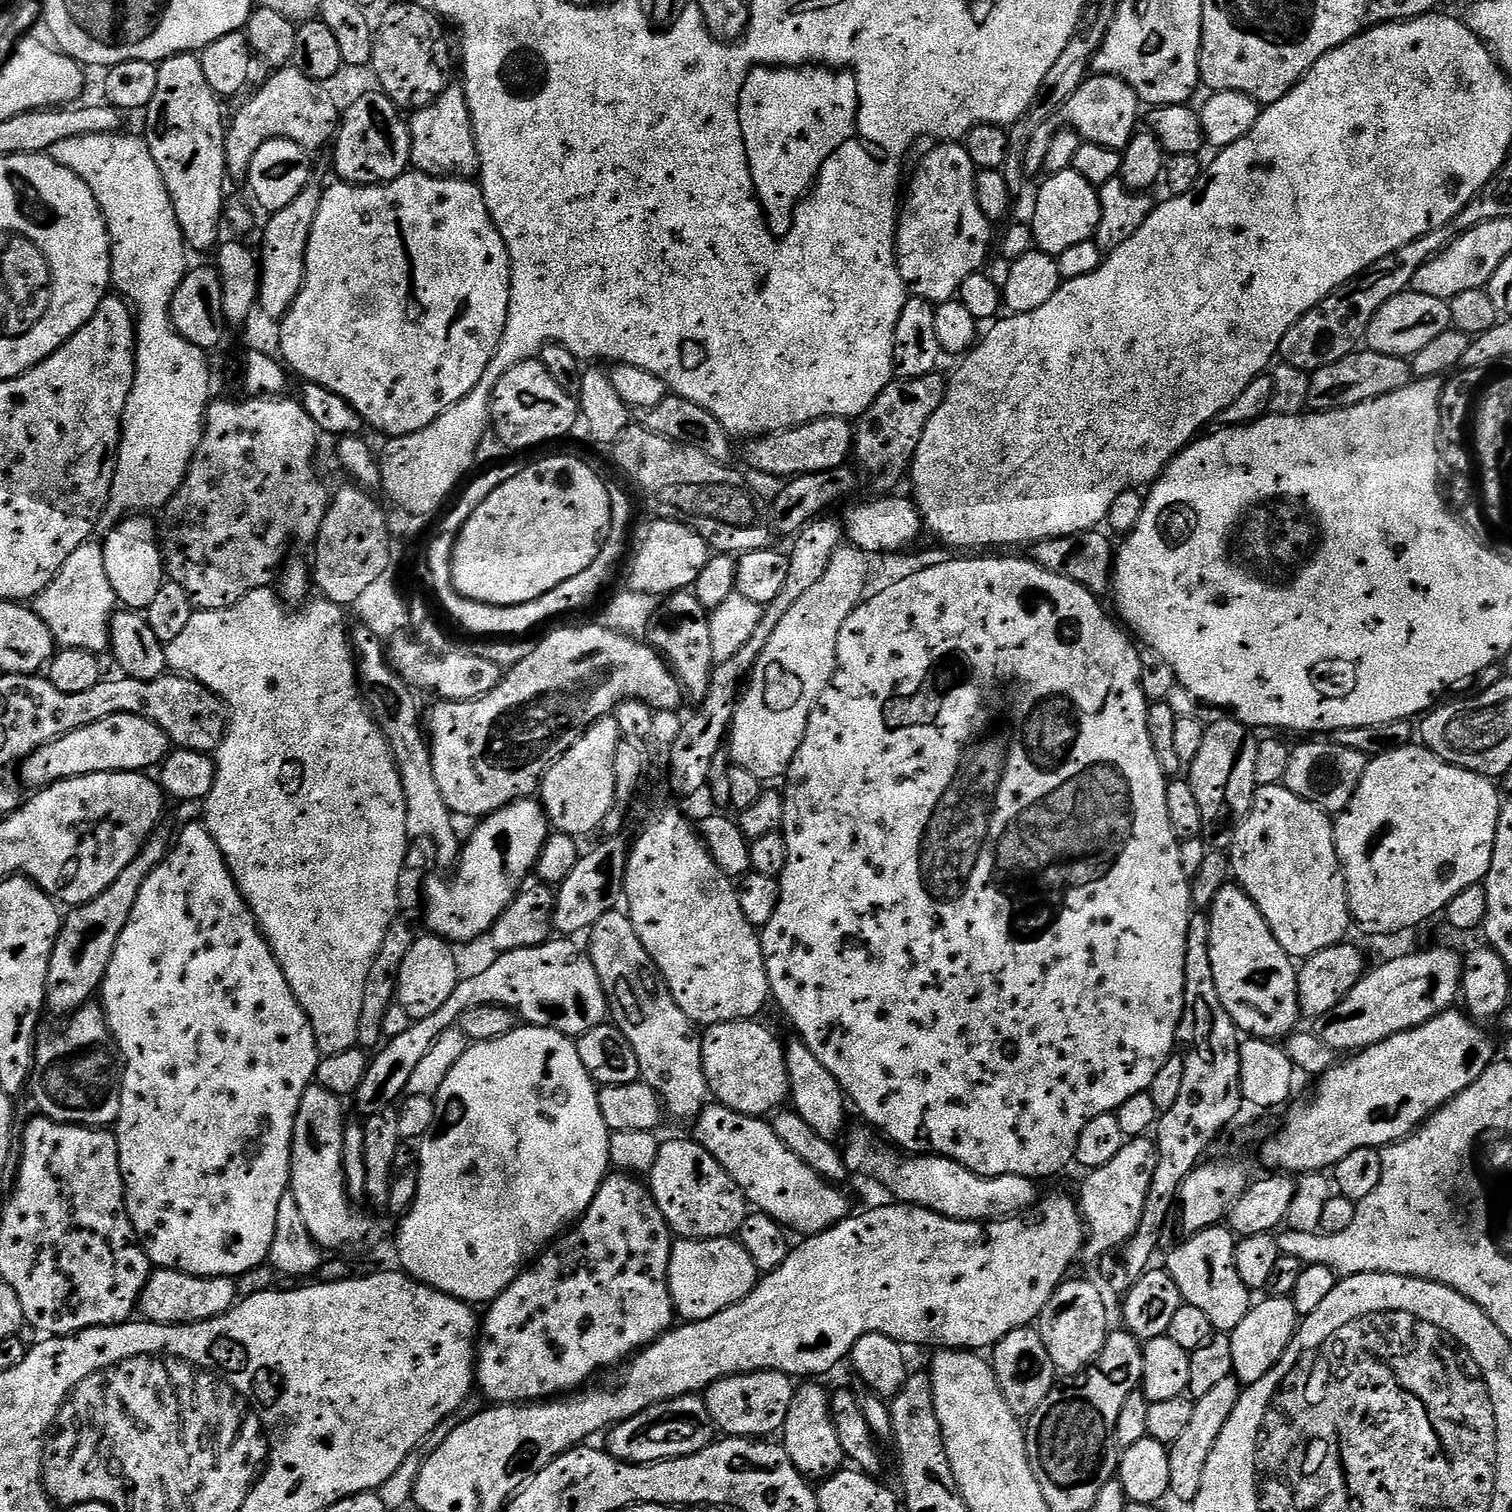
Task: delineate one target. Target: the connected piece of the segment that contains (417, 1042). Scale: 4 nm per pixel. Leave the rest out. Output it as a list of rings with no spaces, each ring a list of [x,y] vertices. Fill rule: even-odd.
[[[550,938],[545,944],[502,952],[481,972],[465,975],[454,994],[450,994],[450,999],[435,1014],[413,1022],[410,1030],[388,1040],[369,1059],[366,1078],[362,1078],[362,1086],[358,1086],[354,1097],[361,1117],[367,1118],[384,1108],[393,1107],[397,1103],[395,1100],[409,1091],[408,1083],[414,1078],[414,1070],[418,1070],[418,1062],[430,1054],[446,1030],[459,1025],[462,1014],[471,1008],[496,1004],[515,1012],[525,1025],[553,1028],[563,1036],[573,1038],[605,1023],[610,1016],[607,995],[589,953],[583,947],[580,949],[576,942],[572,938]]]

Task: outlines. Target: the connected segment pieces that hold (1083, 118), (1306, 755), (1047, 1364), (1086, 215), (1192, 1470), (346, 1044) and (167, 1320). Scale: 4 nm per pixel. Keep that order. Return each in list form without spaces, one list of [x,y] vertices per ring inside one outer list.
[[[1092,74],[1081,82],[1073,96],[1062,105],[1058,120],[1061,120],[1061,125],[1070,126],[1081,141],[1123,150],[1138,131],[1136,119],[1140,116],[1140,108],[1140,97],[1120,76]]]
[[[1338,742],[1332,744],[1300,744],[1292,748],[1290,766],[1286,766],[1283,785],[1289,788],[1298,798],[1318,806],[1323,812],[1339,814],[1354,798],[1358,782],[1366,770],[1369,757],[1358,750],[1350,750]]]
[[[1035,1327],[1015,1328],[1006,1334],[1006,1338],[991,1349],[990,1363],[1002,1390],[1002,1398],[1006,1398],[1006,1406],[1010,1406],[1018,1417],[1032,1416],[1034,1410],[1038,1410],[1038,1406],[1042,1406],[1044,1399],[1057,1387],[1054,1362],[1050,1362],[1050,1354],[1046,1354],[1046,1346]]]
[[[1071,170],[1053,172],[1047,179],[1036,192],[1036,205],[1030,217],[1032,238],[1039,251],[1058,257],[1062,250],[1095,237],[1100,221],[1100,194],[1093,184],[1082,178],[1082,174]]]
[[[1235,1376],[1226,1377],[1222,1382],[1216,1383],[1207,1394],[1195,1397],[1194,1414],[1190,1422],[1178,1438],[1178,1442],[1170,1445],[1168,1457],[1170,1458],[1170,1486],[1169,1493],[1191,1506],[1198,1498],[1198,1490],[1202,1490],[1202,1470],[1206,1470],[1206,1461],[1210,1458],[1210,1450],[1214,1450],[1214,1442],[1218,1442],[1218,1434],[1222,1434],[1222,1426],[1234,1414],[1234,1406],[1238,1406],[1238,1398],[1242,1385]]]
[[[266,587],[254,589],[246,594],[246,598],[229,608],[193,611],[186,630],[182,630],[182,634],[178,634],[174,642],[164,645],[164,663],[170,666],[173,673],[187,674],[206,686],[230,710],[228,731],[214,753],[214,786],[202,801],[202,823],[214,842],[218,842],[218,850],[222,850],[224,861],[228,863],[232,877],[236,879],[236,885],[244,895],[244,901],[250,906],[265,940],[272,947],[282,974],[286,974],[286,982],[290,982],[294,998],[298,998],[302,1010],[306,1010],[321,1053],[329,1056],[357,1047],[358,1018],[362,1018],[362,994],[366,994],[366,978],[370,978],[370,966],[374,966],[374,958],[378,950],[382,950],[382,938],[386,938],[390,922],[394,922],[401,911],[400,875],[405,875],[406,872],[404,859],[410,837],[406,830],[406,798],[392,757],[392,747],[373,720],[360,691],[350,639],[350,623],[344,617],[345,609],[323,598],[314,600],[293,610],[271,587]]]
[[[156,1268],[153,1271],[151,1279],[148,1280],[148,1284],[144,1288],[143,1295],[140,1296],[140,1303],[138,1305],[138,1312],[147,1323],[149,1324],[200,1324],[203,1320],[209,1320],[210,1318],[218,1318],[219,1316],[225,1316],[227,1312],[231,1310],[238,1303],[238,1284],[231,1276],[191,1276],[185,1272],[179,1272],[173,1268]]]

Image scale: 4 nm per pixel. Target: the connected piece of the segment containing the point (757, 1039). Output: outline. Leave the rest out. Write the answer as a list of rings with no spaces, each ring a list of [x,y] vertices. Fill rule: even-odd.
[[[751,1019],[713,1024],[703,1031],[701,1044],[703,1070],[715,1101],[736,1113],[762,1118],[787,1101],[791,1088],[783,1043],[760,1022]]]

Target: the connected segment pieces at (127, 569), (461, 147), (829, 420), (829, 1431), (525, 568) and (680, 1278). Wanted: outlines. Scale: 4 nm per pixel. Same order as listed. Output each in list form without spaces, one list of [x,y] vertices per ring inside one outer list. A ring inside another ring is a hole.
[[[133,514],[120,521],[102,540],[106,575],[117,601],[128,610],[146,610],[166,583],[164,553],[160,550],[158,524],[144,514]]]
[[[449,86],[428,108],[417,108],[411,113],[411,167],[428,176],[472,178],[480,167],[476,135],[472,129],[472,114],[463,87]]]
[[[827,416],[787,432],[774,432],[751,441],[748,460],[768,476],[795,478],[811,472],[825,472],[845,467],[854,452],[854,424],[842,416]]]
[[[804,1382],[797,1387],[790,1402],[790,1414],[786,1414],[782,1429],[782,1447],[790,1462],[794,1462],[796,1469],[806,1478],[816,1482],[827,1480],[846,1464],[842,1442],[838,1442],[838,1434],[832,1421],[832,1398],[829,1389],[824,1389],[820,1384],[823,1383]]]
[[[548,456],[521,472],[516,472],[504,479],[491,494],[484,499],[482,506],[470,514],[466,526],[456,539],[456,548],[452,552],[452,587],[459,590],[461,596],[474,602],[482,602],[490,606],[505,608],[506,606],[518,606],[522,602],[534,602],[534,598],[542,598],[542,594],[557,591],[561,586],[567,585],[574,574],[582,574],[600,556],[601,547],[614,523],[614,496],[604,485],[604,480],[584,460],[576,456]]]
[[[723,1236],[713,1240],[681,1240],[672,1245],[668,1285],[672,1304],[681,1321],[705,1320],[740,1304],[756,1288],[758,1271],[754,1258],[739,1239]]]

